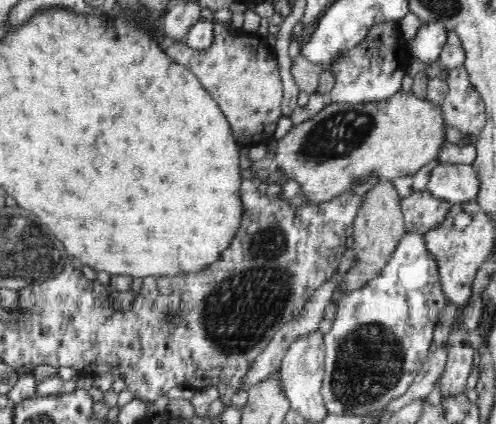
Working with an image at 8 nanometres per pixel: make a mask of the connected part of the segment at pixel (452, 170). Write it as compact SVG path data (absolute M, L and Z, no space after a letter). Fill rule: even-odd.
M438 165L429 175L426 189L451 205L464 204L478 197L480 184L472 165Z

